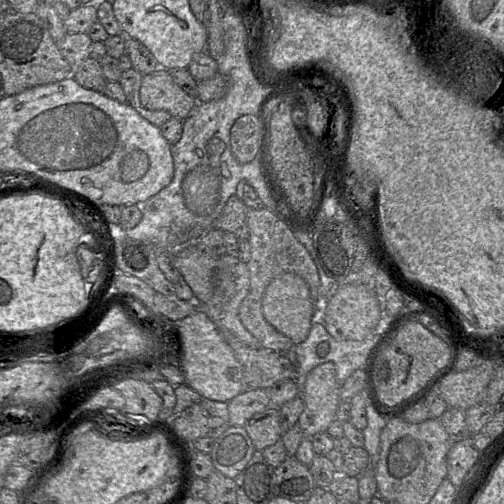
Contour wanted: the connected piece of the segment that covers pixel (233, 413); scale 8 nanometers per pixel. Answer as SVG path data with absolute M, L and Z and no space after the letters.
M246 389L228 403L229 424L244 426L254 414L271 406L267 389Z

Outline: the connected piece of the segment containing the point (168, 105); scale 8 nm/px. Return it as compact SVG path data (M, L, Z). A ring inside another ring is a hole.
M164 68L143 76L139 97L141 105L147 110L167 111L182 121L198 104L196 97L187 95L175 84L171 72Z

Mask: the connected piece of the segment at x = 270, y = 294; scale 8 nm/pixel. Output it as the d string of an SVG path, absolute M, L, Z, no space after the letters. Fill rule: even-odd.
M281 273L267 286L262 298L262 312L266 321L278 332L290 338L294 345L309 335L317 306L305 280L295 273Z

